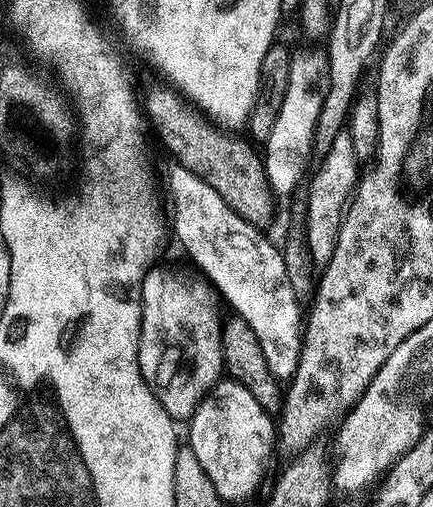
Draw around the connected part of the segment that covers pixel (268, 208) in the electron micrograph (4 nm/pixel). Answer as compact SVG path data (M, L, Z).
M169 89L162 93L152 93L146 101L146 111L152 127L158 130L162 143L175 155L181 166L196 173L225 201L244 221L259 229L266 229L274 219L274 202L276 196L272 192L266 176L263 156L254 152L242 139L234 139L233 134L219 129L201 111L188 105L177 90Z

